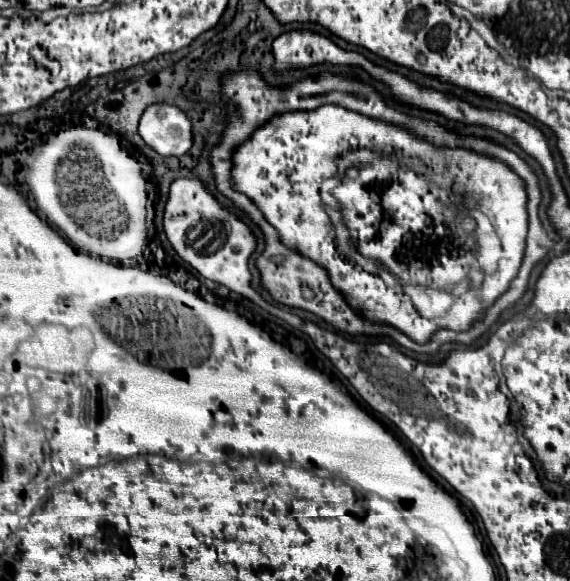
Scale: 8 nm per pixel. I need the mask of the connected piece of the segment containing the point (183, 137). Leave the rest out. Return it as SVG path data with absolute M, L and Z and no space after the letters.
M174 105L148 107L140 119L138 133L162 157L184 155L192 145L192 125Z

